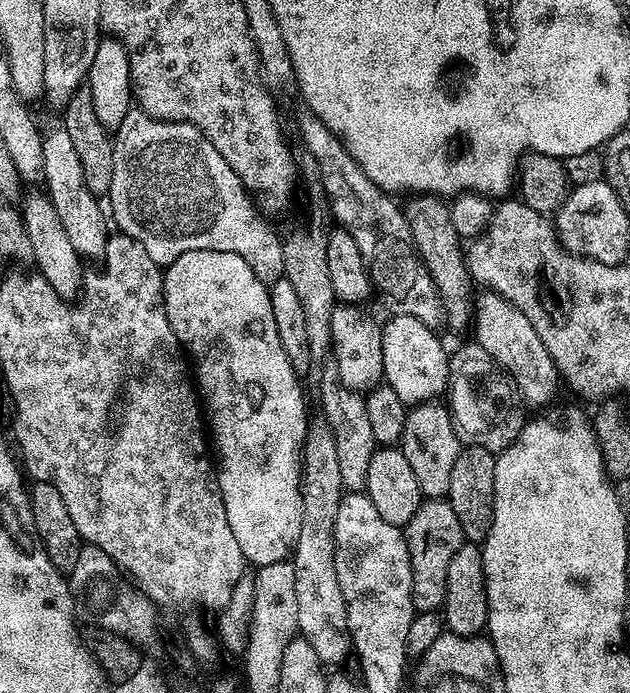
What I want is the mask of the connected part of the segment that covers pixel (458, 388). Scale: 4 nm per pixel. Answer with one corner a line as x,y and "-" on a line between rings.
469,342
453,351
448,358
448,386
446,407
452,414
452,421
461,445
482,446
482,450
501,453
522,434
526,423
526,405
515,382
500,363
482,346

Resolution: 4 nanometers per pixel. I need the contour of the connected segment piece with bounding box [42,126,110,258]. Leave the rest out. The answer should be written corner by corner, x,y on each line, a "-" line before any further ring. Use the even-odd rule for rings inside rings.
56,126
43,133
42,166
43,183
48,183
47,194
54,202
54,210
58,210
58,218
62,218
62,227
66,229
76,253
81,258
103,257
110,235
109,221
106,219
105,209
104,212
100,209
101,201
86,186
86,178
82,178
82,162
78,162
78,154
70,143
70,134
66,134
64,127

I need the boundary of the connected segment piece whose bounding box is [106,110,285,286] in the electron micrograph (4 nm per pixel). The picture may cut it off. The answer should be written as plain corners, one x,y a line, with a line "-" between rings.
133,110
122,118
122,126
114,129
114,178
110,182
107,203
112,203
110,216
123,235
134,238
146,246
146,254
161,266
174,263
190,250
218,250
238,254
258,274
258,282
271,285
285,279
283,270
282,236
256,209
253,193
234,174
230,162
218,154
215,146
206,139
202,130
192,124
173,120
159,120
146,112

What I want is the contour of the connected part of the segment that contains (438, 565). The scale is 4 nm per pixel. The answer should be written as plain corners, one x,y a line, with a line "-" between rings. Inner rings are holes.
428,498
418,506
414,518
403,529
405,541
409,546
410,566
413,568
413,606
417,613
437,612
444,607
446,574
450,562
458,550
466,543
458,514
446,498

